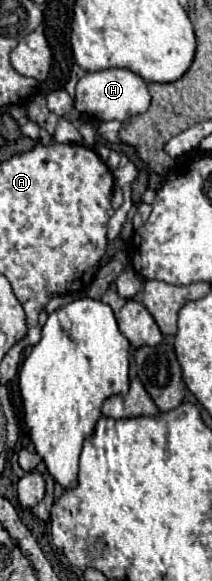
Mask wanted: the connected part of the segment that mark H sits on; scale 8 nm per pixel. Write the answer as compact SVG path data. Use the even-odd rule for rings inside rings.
M108 68L100 72L86 72L76 84L76 110L80 114L94 116L98 120L128 120L130 116L142 114L150 106L150 94L146 82L132 70Z

